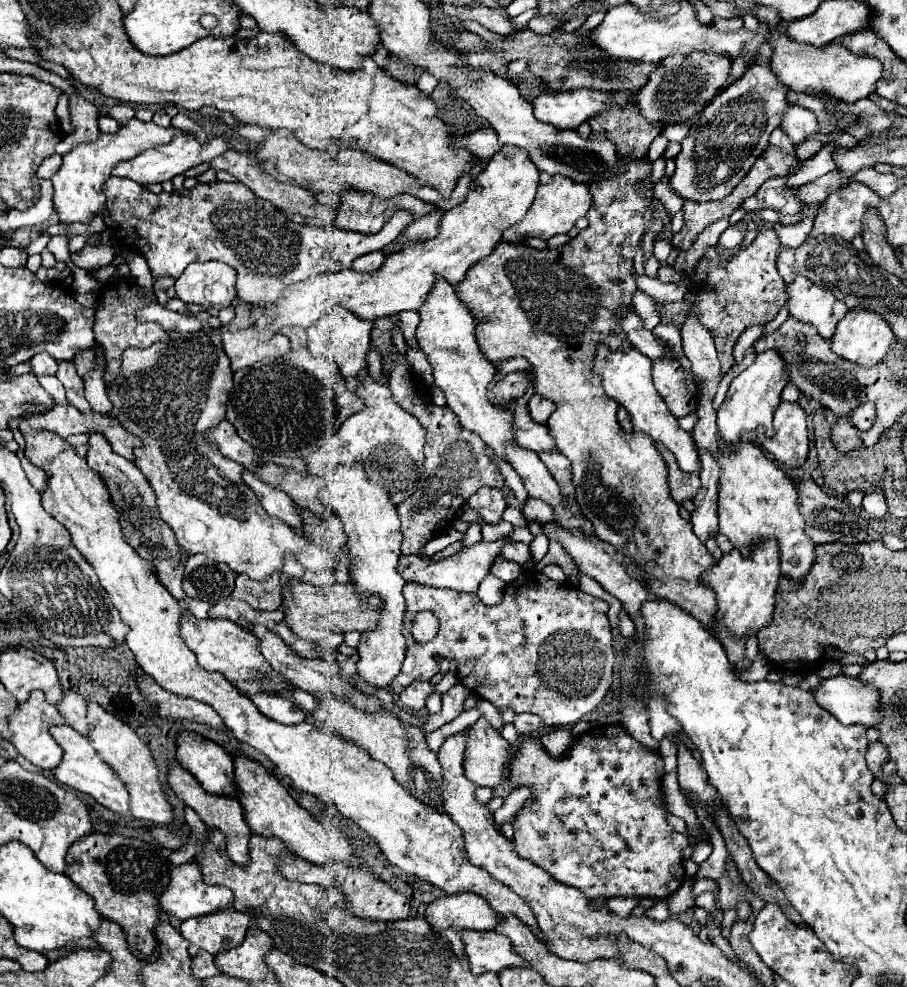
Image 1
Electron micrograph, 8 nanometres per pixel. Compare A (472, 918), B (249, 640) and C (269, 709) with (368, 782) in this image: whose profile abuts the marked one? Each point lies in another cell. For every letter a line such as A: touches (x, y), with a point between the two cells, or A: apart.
A: touches (475, 894)
B: touches (206, 668)
C: touches (273, 719)

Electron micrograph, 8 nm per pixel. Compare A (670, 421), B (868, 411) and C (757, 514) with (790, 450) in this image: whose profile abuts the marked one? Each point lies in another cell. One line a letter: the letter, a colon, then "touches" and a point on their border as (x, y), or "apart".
A: apart
B: apart
C: touches (765, 451)

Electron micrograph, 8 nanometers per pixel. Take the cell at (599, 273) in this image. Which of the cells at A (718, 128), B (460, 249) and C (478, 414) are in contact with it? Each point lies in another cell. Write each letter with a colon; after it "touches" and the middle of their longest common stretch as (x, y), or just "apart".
A: apart
B: touches (478, 262)
C: touches (474, 328)

